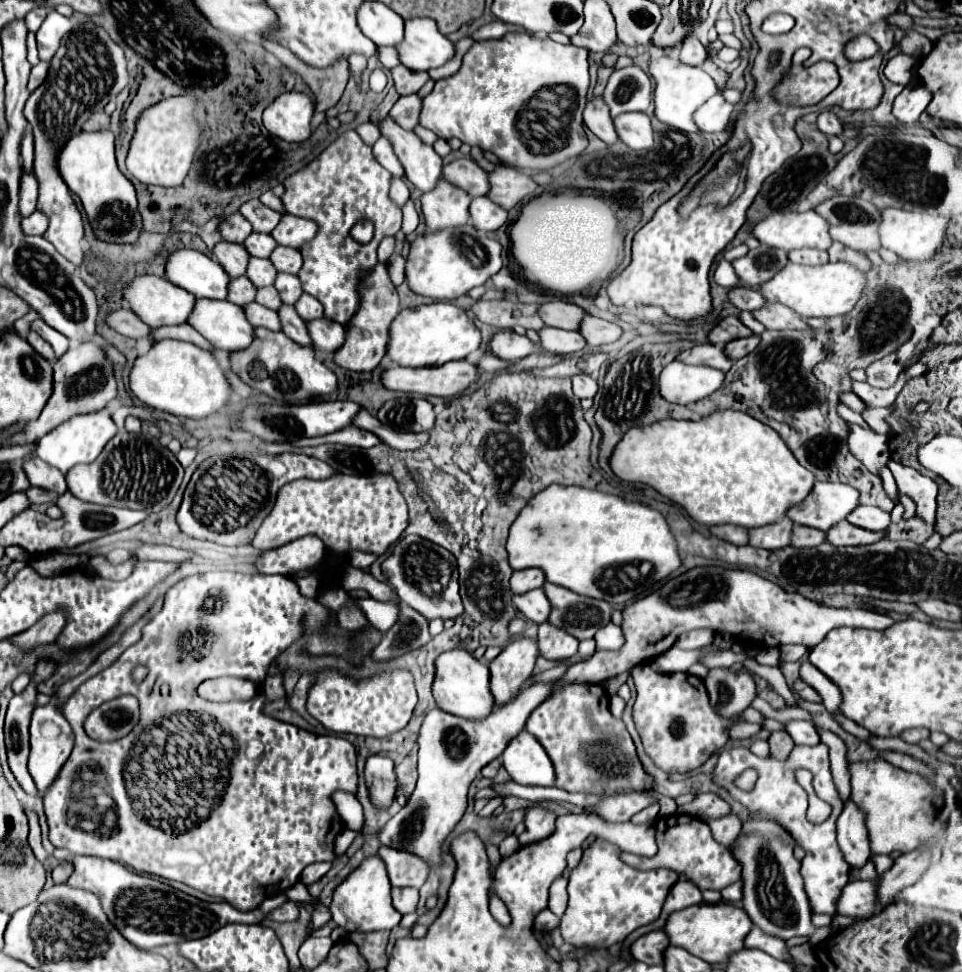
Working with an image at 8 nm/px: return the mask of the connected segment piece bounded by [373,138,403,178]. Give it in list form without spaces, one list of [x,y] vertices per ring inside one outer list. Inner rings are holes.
[[[377,140],[375,144],[373,144],[373,156],[377,158],[377,162],[383,166],[383,168],[387,168],[393,176],[403,176],[403,166],[399,164],[399,160],[397,160],[397,156],[393,156],[393,148],[391,148],[391,144],[389,142],[385,142],[385,140]]]

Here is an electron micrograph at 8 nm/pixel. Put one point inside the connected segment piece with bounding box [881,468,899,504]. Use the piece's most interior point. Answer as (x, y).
(889, 484)

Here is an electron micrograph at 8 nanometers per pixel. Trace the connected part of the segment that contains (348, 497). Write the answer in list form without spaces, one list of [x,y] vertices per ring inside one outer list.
[[[333,474],[325,480],[293,480],[285,484],[275,500],[271,514],[263,520],[252,545],[262,551],[278,548],[306,534],[316,535],[325,544],[329,556],[323,562],[325,586],[339,586],[347,554],[351,550],[385,554],[409,524],[407,504],[393,476],[345,476]]]

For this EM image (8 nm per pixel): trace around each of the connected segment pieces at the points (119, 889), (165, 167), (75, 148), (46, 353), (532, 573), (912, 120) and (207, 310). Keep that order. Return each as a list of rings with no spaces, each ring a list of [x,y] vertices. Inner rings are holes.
[[[71,856],[75,864],[75,872],[67,880],[71,888],[81,888],[93,892],[101,900],[101,908],[107,914],[107,920],[119,930],[119,934],[131,942],[135,948],[151,950],[163,944],[181,944],[187,940],[209,936],[211,932],[223,928],[231,922],[245,922],[245,924],[259,924],[269,912],[288,901],[284,893],[266,898],[257,908],[248,912],[241,912],[227,902],[201,902],[185,892],[171,888],[159,880],[139,876],[127,866],[95,858],[95,856]]]
[[[177,96],[161,100],[141,114],[127,156],[127,168],[139,182],[155,186],[179,186],[183,182],[201,140],[201,128],[193,120],[195,104],[193,96]]]
[[[85,132],[71,136],[57,154],[57,170],[71,192],[75,192],[87,212],[93,232],[99,240],[127,244],[135,242],[141,234],[141,214],[137,210],[137,196],[133,184],[119,172],[115,162],[113,132]]]
[[[35,332],[29,334],[27,342],[29,342],[29,344],[31,344],[31,346],[33,346],[33,348],[35,348],[35,350],[45,358],[45,360],[49,360],[49,362],[55,360],[55,352],[53,352],[53,348],[51,348],[51,346],[41,338],[41,336],[37,336]]]
[[[539,568],[517,570],[517,572],[513,572],[509,584],[511,584],[511,592],[513,592],[513,594],[529,592],[529,590],[541,588],[541,586],[545,584],[545,574],[543,574]]]
[[[913,80],[895,98],[895,102],[893,102],[893,116],[901,124],[907,124],[907,126],[917,124],[921,112],[927,108],[929,102],[931,102],[931,92],[923,84],[919,84],[919,80]]]
[[[197,298],[187,318],[199,334],[203,334],[219,350],[243,350],[253,340],[253,326],[243,316],[241,306],[227,300]]]

